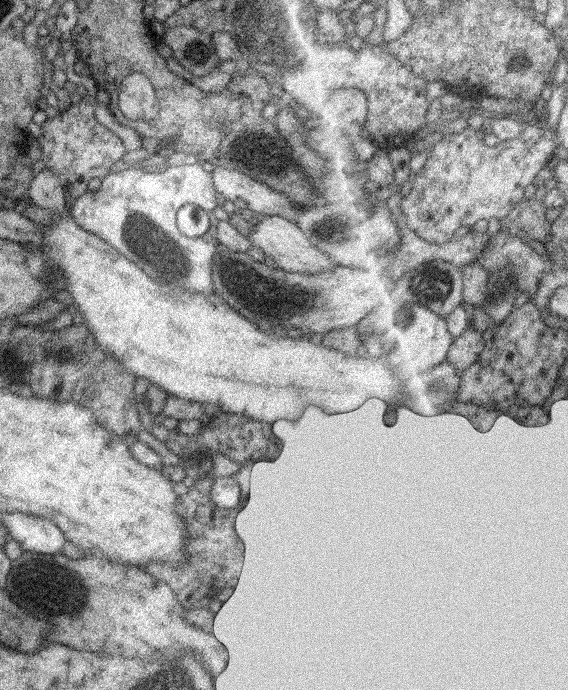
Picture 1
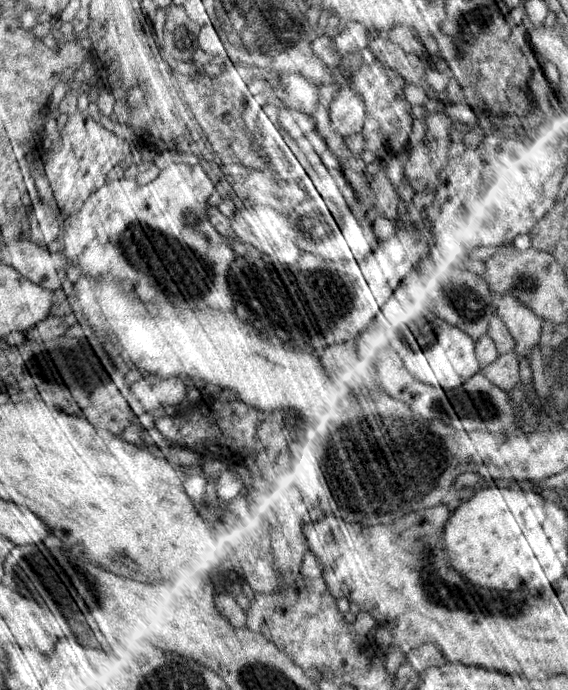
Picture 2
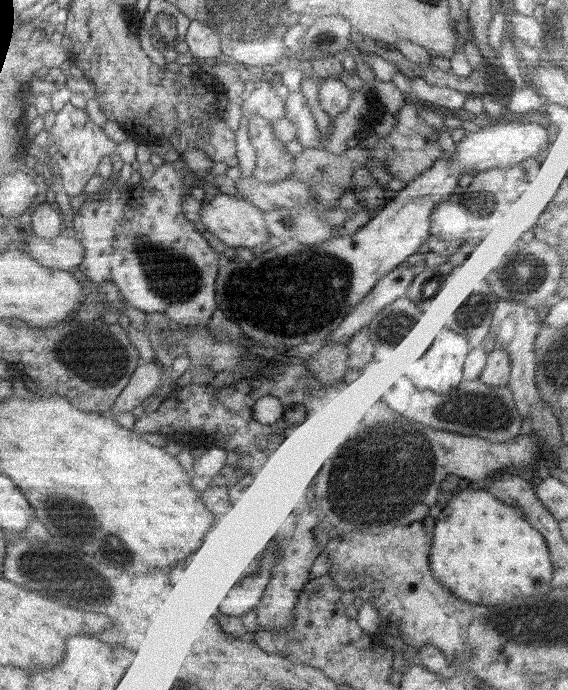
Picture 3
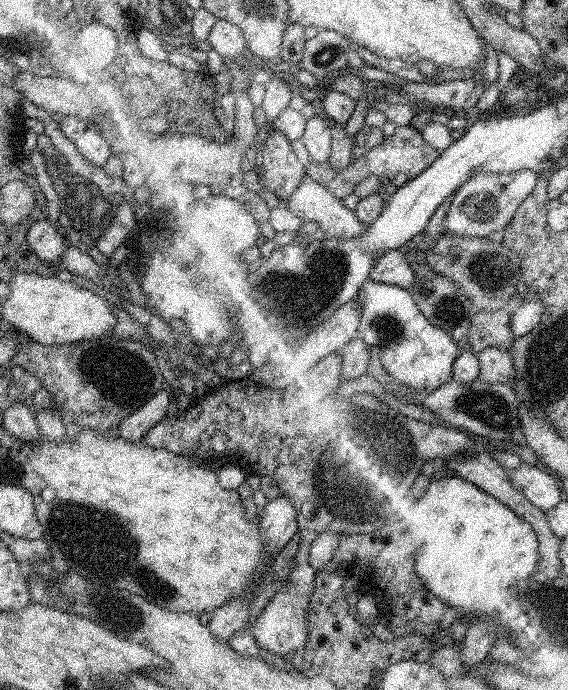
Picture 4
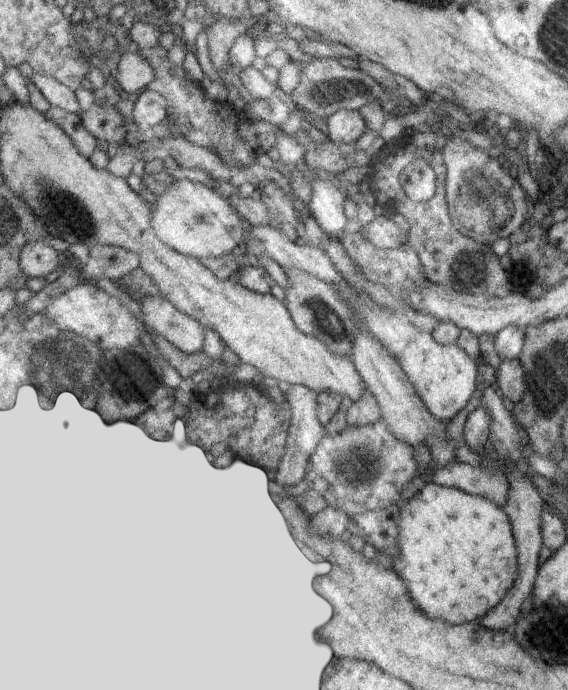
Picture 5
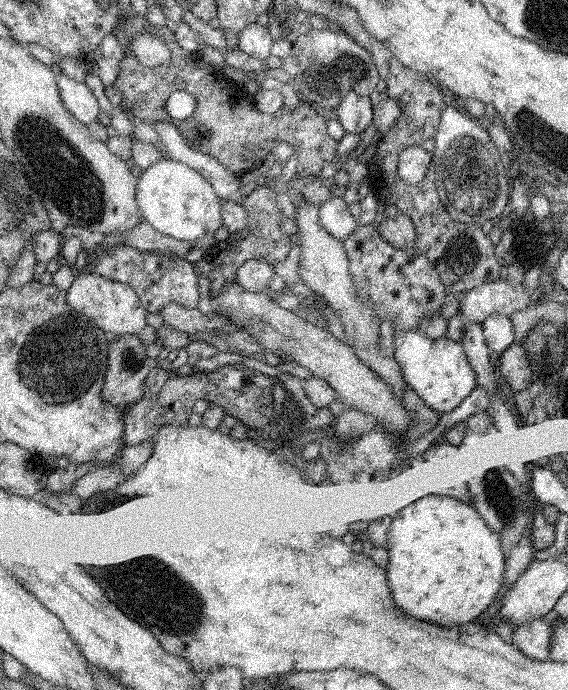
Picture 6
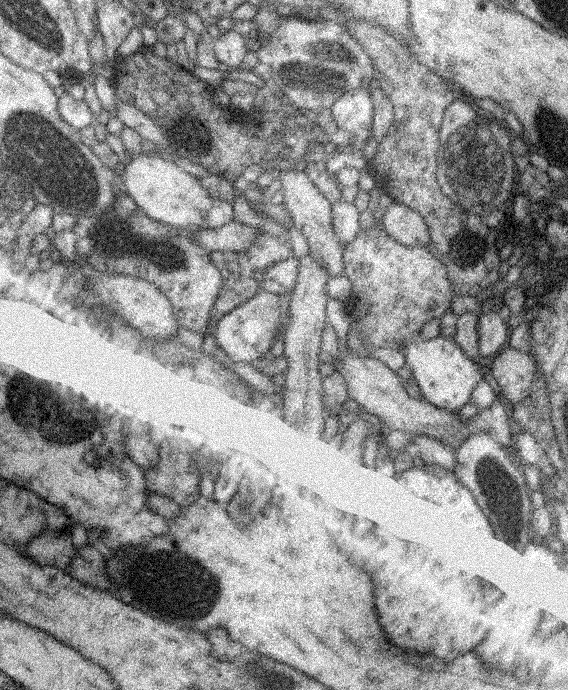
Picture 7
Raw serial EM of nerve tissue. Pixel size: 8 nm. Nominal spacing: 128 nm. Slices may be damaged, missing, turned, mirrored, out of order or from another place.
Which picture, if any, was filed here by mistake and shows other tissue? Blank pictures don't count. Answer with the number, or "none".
none

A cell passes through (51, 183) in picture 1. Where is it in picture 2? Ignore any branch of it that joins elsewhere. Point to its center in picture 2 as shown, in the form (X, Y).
(44, 228)

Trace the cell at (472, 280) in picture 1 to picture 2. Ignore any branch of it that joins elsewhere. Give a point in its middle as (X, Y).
(525, 327)

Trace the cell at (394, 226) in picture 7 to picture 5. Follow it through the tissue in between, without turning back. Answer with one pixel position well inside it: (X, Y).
(384, 232)

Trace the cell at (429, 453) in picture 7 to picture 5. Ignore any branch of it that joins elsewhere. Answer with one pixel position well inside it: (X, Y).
(470, 479)

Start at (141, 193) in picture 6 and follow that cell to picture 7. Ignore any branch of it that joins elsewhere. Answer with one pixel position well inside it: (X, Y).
(166, 193)

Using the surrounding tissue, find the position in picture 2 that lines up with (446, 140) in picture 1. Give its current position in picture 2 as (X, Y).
(448, 156)

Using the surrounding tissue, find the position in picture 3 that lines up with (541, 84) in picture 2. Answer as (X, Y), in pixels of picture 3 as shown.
(533, 81)

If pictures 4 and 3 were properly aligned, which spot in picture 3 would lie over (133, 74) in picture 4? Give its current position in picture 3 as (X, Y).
(129, 79)

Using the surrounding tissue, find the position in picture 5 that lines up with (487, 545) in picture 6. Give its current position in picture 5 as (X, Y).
(491, 541)

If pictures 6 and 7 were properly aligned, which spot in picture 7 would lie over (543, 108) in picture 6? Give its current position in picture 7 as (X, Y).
(559, 97)

